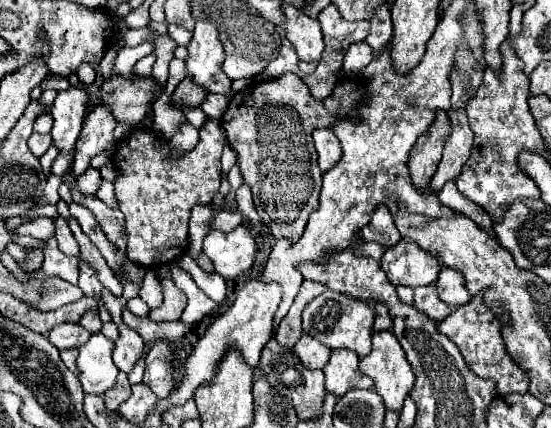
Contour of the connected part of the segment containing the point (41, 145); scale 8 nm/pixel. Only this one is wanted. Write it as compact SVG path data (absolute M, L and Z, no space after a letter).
M33 132L28 139L28 147L32 151L32 155L40 158L53 144L53 140L50 134L39 134Z

